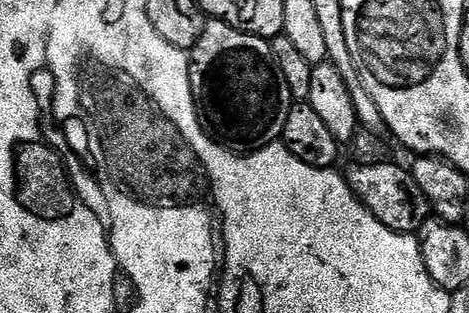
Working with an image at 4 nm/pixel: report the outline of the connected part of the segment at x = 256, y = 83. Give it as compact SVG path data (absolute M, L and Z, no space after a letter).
M211 18L204 23L203 33L195 47L190 49L189 59L195 112L216 144L231 152L246 154L276 143L282 137L285 118L293 101L281 83L275 60L271 57L271 45L264 37L242 32L223 20Z

